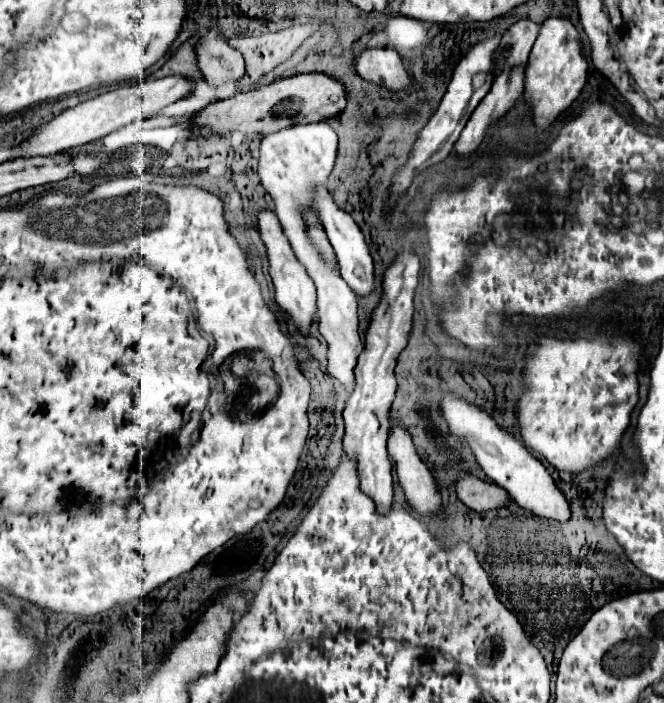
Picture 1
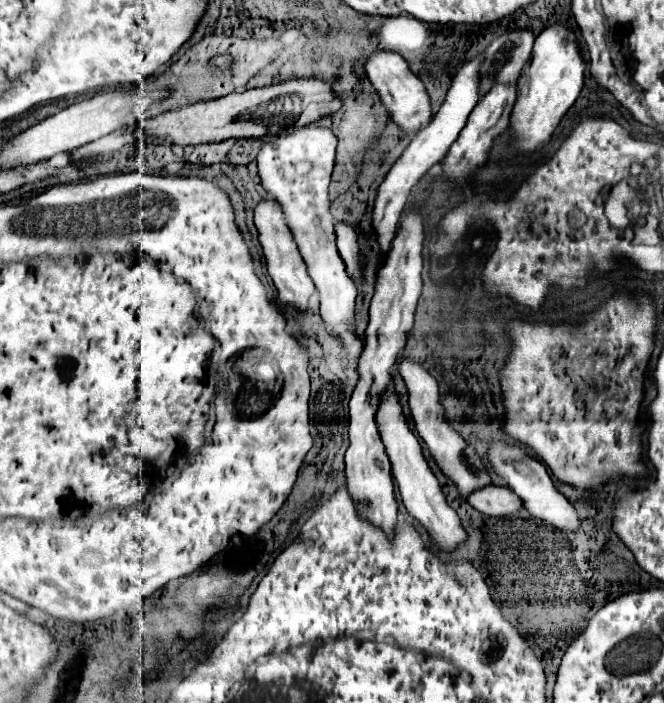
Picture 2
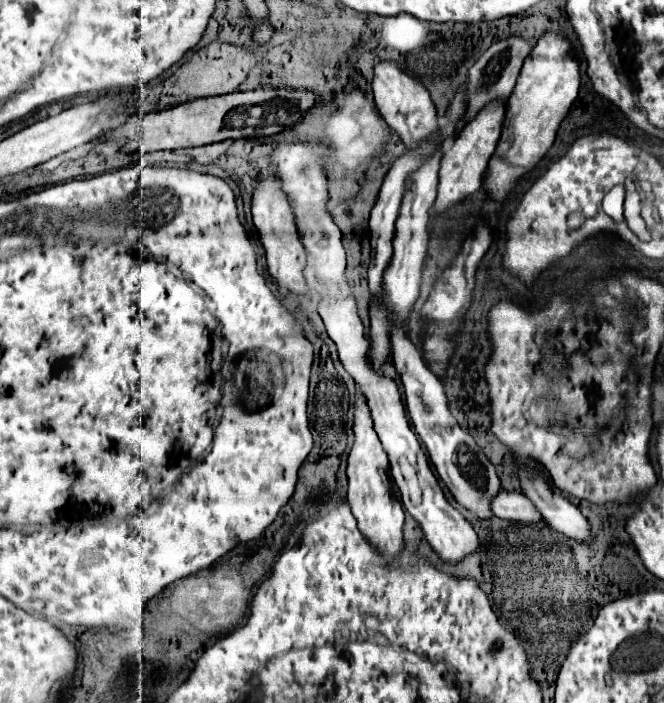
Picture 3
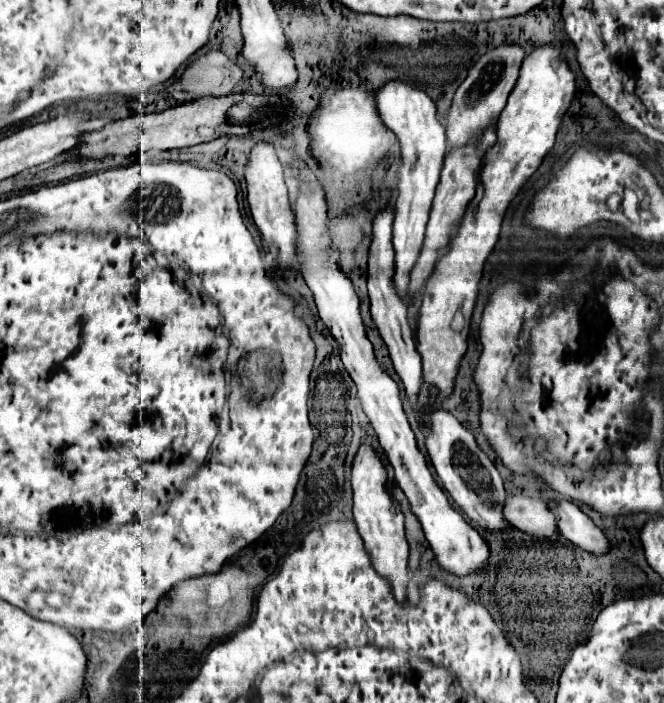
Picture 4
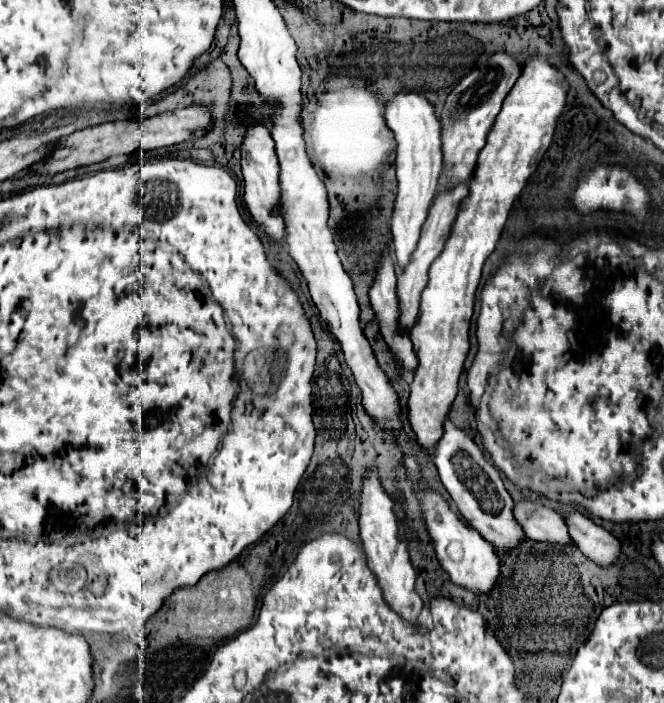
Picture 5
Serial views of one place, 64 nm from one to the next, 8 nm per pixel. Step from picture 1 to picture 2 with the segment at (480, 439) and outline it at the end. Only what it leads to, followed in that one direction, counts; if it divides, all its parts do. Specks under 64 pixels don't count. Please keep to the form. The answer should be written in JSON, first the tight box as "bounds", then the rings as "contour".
{"bounds":[488,442,580,530],"contour":[[[500,442],[490,444],[488,458],[490,458],[494,472],[498,476],[502,476],[506,480],[508,488],[512,488],[524,500],[524,506],[530,512],[530,516],[544,520],[546,524],[552,524],[558,530],[578,530],[580,528],[580,518],[578,518],[574,506],[566,500],[564,494],[560,494],[556,490],[554,480],[542,462],[526,456],[516,446],[508,446],[508,444],[500,444]]]}

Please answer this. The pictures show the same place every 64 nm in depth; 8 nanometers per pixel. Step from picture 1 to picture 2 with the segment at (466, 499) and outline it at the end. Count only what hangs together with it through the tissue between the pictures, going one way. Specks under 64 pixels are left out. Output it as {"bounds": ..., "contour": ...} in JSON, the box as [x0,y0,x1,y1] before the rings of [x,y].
{"bounds":[468,486,524,516],"contour":[[[488,486],[486,490],[472,492],[468,504],[486,516],[508,516],[524,508],[524,504],[520,504],[520,498],[512,490],[502,486]]]}

